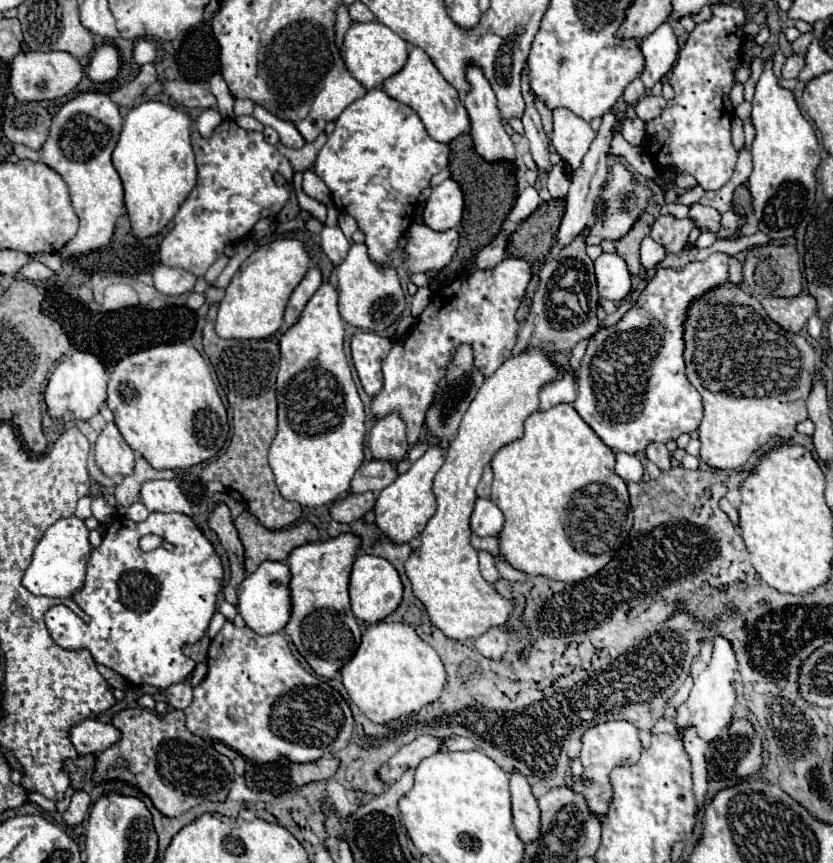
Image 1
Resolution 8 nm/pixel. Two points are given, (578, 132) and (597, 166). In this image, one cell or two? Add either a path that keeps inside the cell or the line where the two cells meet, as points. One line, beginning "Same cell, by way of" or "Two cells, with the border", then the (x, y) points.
Two cells, with the border (572, 170), (580, 168), (583, 157), (587, 154), (591, 143), (596, 137), (596, 133)

